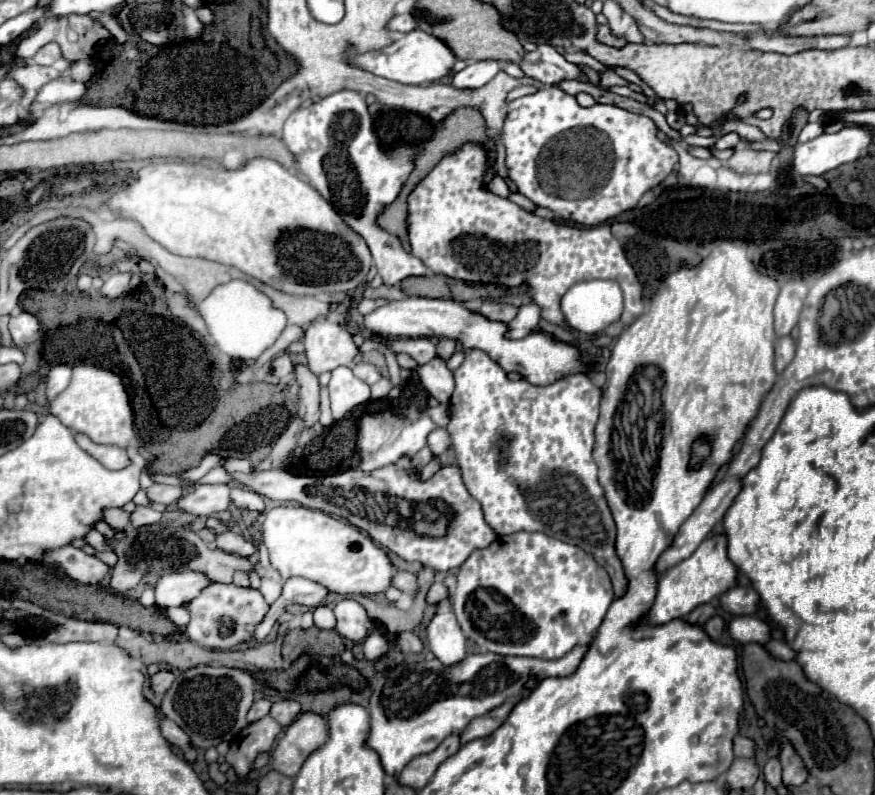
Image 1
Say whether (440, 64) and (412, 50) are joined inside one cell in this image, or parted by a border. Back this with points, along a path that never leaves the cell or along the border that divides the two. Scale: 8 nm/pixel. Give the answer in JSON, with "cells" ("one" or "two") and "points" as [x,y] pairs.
{"cells":"one","points":[[424,51]]}

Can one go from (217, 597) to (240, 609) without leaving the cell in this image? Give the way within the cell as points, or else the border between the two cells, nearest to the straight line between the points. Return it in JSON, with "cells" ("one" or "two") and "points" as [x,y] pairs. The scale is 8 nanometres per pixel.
{"cells":"one","points":[[233,610]]}

